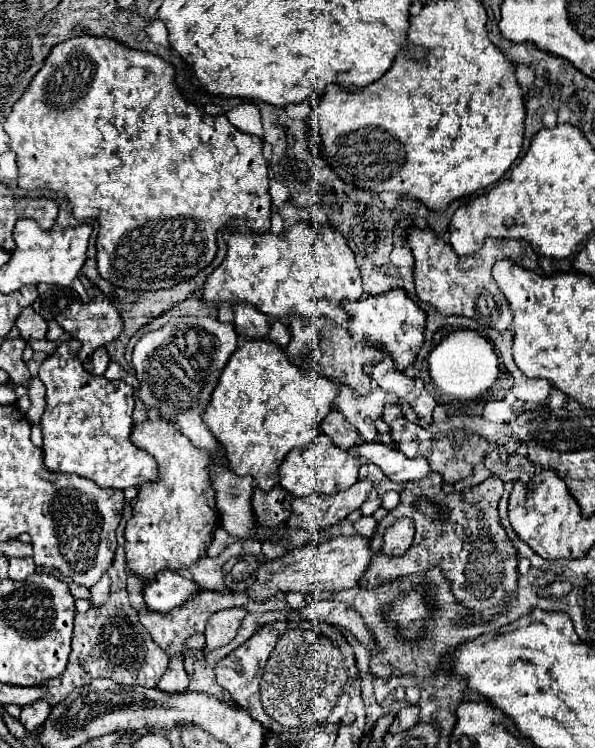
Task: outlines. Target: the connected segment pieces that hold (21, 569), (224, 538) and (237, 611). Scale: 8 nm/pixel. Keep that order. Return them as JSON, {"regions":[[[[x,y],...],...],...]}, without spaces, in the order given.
{"regions":[[[[13,558],[9,560],[9,578],[23,580],[35,572],[35,562],[31,558]]],[[[217,528],[213,534],[213,542],[207,548],[207,556],[219,556],[227,544],[229,544],[229,534],[223,528]]],[[[231,608],[231,610],[221,610],[221,612],[213,614],[205,628],[209,650],[225,646],[229,642],[229,638],[233,638],[237,634],[237,628],[241,626],[241,620],[245,614],[247,614],[247,610],[243,610],[243,608]]]]}

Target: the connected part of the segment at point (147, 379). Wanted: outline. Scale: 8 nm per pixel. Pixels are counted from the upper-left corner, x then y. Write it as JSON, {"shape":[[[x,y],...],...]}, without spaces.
{"shape":[[[187,316],[187,318],[173,318],[167,326],[163,326],[161,330],[149,332],[145,334],[133,348],[133,368],[139,380],[139,396],[145,402],[145,406],[149,408],[157,408],[159,414],[177,424],[179,430],[201,450],[209,450],[211,454],[217,450],[219,442],[213,438],[213,434],[209,432],[209,428],[205,426],[205,422],[201,420],[201,414],[205,410],[205,406],[209,404],[209,396],[217,386],[219,374],[225,368],[227,360],[231,358],[231,354],[237,348],[237,332],[231,324],[223,324],[215,318],[197,318],[197,316]]]}

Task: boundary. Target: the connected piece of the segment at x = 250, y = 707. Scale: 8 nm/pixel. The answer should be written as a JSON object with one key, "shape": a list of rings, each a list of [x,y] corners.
{"shape":[[[273,622],[269,626],[263,626],[261,630],[257,630],[257,634],[253,634],[253,638],[249,638],[249,642],[245,642],[245,646],[239,646],[237,650],[233,650],[233,654],[227,654],[215,666],[215,682],[231,694],[233,702],[239,708],[247,708],[249,716],[261,722],[263,728],[275,730],[275,732],[279,732],[277,722],[273,722],[273,718],[269,718],[269,714],[261,710],[261,674],[265,672],[265,662],[269,662],[269,654],[273,654],[273,646],[277,646],[277,638],[285,634],[285,626],[289,626],[289,622]]]}

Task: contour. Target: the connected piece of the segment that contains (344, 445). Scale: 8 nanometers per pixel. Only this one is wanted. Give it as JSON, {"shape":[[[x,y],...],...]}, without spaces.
{"shape":[[[331,410],[331,412],[321,420],[319,430],[321,430],[323,434],[327,434],[337,448],[349,450],[349,452],[353,450],[353,446],[357,444],[357,438],[359,438],[359,436],[357,436],[357,430],[355,430],[349,422],[345,422],[345,416],[343,416],[341,412],[337,412],[337,410]]]}

